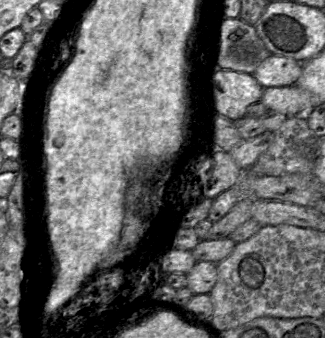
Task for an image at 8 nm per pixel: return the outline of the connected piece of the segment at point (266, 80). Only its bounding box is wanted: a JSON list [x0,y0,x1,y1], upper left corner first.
[254,54,303,87]

